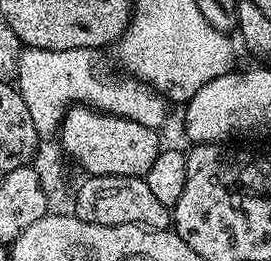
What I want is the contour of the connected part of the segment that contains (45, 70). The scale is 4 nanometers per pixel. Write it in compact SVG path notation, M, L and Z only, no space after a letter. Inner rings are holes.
M84 48L23 49L16 89L24 104L28 104L28 112L32 115L32 124L36 124L39 139L46 140L53 130L55 133L61 127L62 117L72 104L91 106L101 114L136 120L136 124L144 124L144 128L153 130L158 130L165 124L168 102L163 95L153 90L147 82L139 82L133 76L117 78L114 74L101 74L94 56L94 50Z

